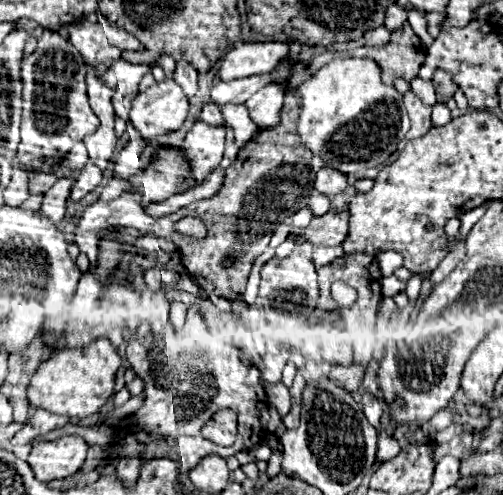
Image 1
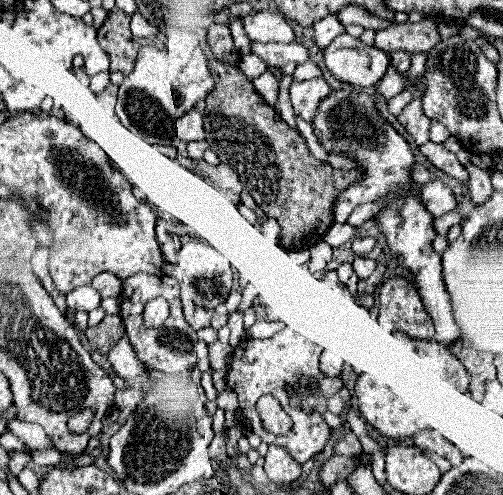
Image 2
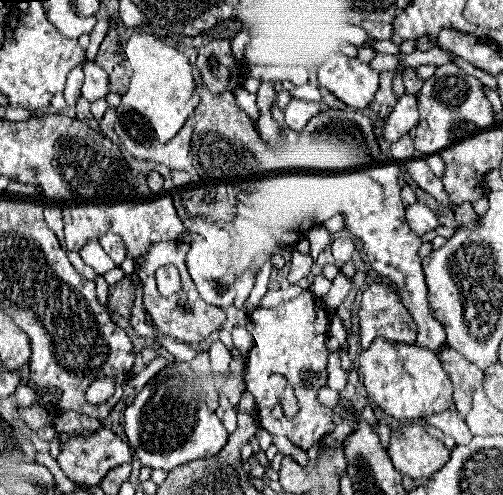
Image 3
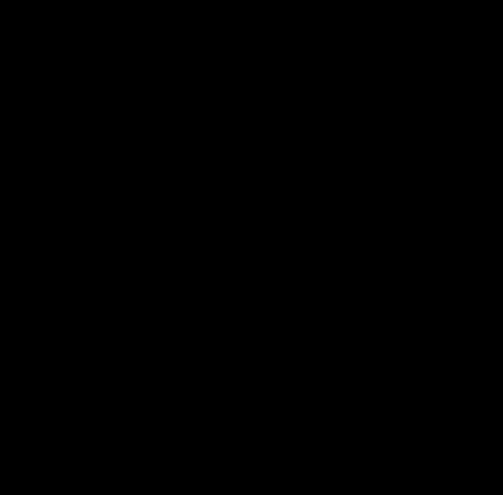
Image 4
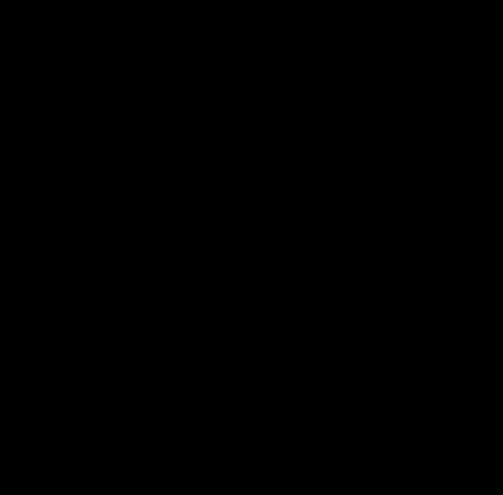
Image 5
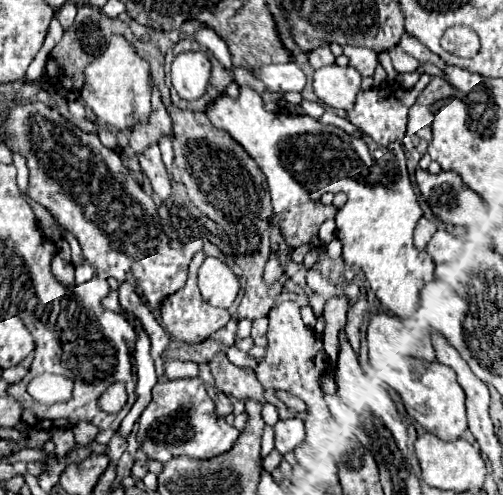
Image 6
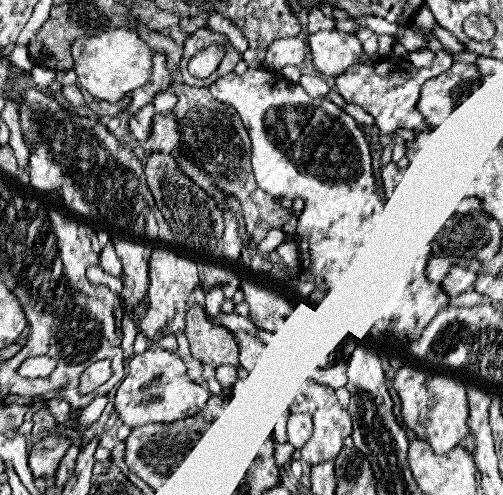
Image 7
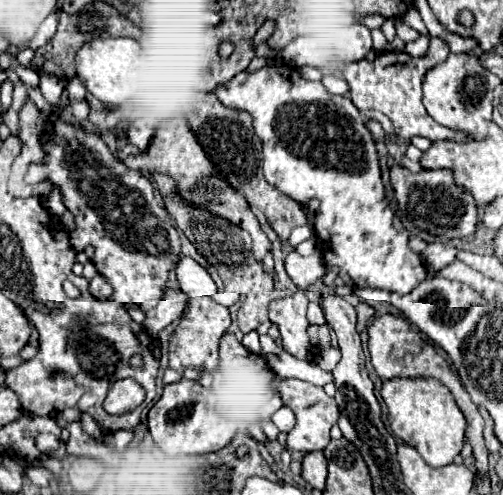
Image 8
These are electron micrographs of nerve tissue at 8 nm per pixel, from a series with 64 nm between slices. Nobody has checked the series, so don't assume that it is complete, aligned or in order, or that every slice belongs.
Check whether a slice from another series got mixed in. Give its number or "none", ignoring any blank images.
none

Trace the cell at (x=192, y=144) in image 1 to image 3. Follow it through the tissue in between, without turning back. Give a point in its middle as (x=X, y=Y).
(x=298, y=112)

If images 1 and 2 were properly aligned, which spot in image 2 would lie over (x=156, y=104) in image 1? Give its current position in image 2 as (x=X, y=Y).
(x=357, y=62)

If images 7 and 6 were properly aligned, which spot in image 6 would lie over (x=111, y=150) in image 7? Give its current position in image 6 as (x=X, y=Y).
(x=116, y=178)

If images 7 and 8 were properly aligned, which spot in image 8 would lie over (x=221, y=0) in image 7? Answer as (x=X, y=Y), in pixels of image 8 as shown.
(x=226, y=2)

